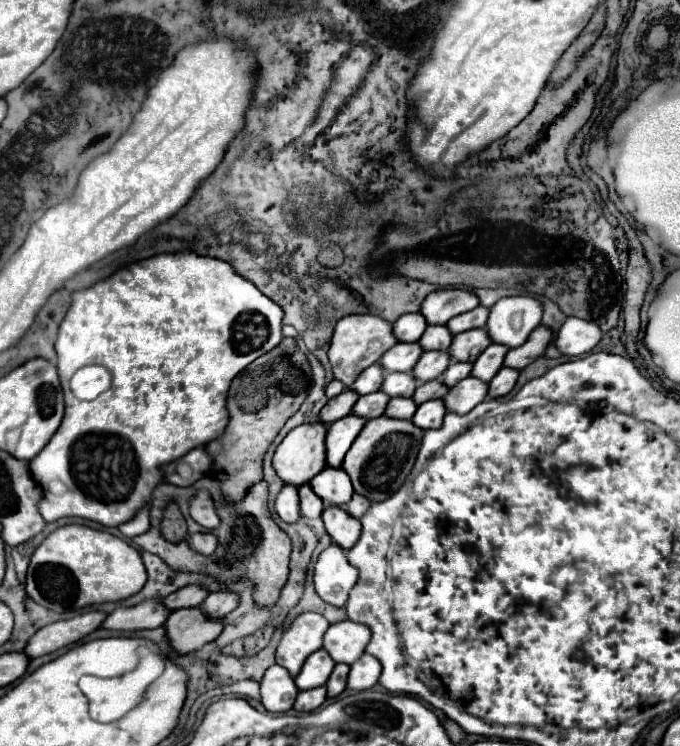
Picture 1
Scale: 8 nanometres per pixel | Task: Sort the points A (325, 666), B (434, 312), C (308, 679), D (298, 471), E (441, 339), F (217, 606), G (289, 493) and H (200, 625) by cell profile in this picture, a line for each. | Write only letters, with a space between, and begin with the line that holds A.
A C
B
D
E
F
G
H

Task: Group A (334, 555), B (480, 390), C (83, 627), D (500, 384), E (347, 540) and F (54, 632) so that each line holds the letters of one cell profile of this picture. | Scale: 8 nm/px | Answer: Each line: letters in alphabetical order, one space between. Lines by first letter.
A
B
C F
D
E

